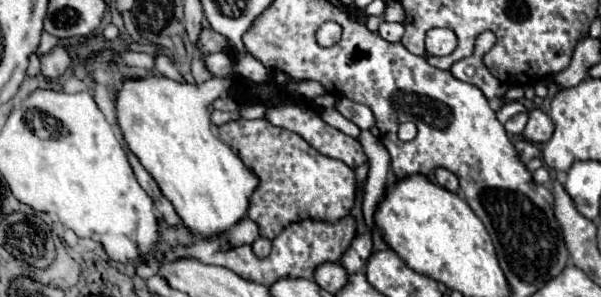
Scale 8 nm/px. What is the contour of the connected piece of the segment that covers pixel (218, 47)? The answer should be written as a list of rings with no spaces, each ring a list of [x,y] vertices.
[[[203,28],[203,33],[201,33],[201,37],[199,37],[199,45],[201,45],[201,51],[203,51],[203,53],[226,53],[228,50],[228,41],[226,38],[211,28]]]

